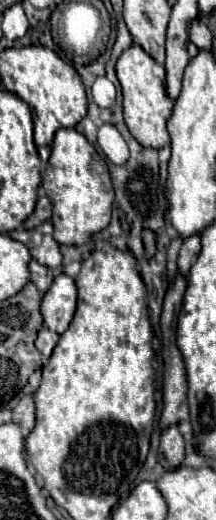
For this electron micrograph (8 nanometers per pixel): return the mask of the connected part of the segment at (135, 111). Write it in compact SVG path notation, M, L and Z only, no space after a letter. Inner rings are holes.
M133 45L125 49L117 61L117 79L123 91L123 115L125 115L125 123L131 135L143 147L163 149L171 145L165 123L173 111L175 101L169 99L167 89L165 89L165 69L157 61L153 61L139 45Z

